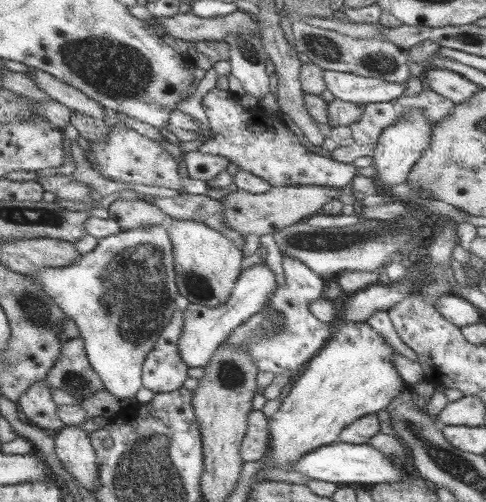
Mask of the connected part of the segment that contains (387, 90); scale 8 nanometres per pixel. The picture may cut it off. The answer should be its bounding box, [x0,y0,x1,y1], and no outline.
[324,70,406,105]

